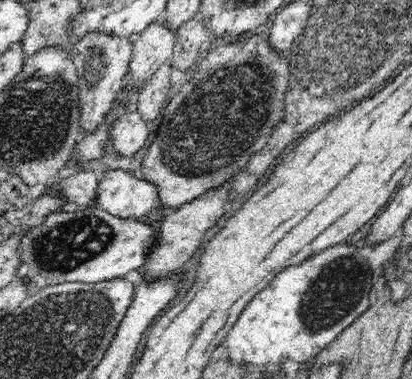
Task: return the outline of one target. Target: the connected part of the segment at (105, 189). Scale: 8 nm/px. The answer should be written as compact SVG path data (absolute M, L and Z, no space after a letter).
M110 170L100 176L94 205L122 219L137 219L159 208L159 187L130 170Z

